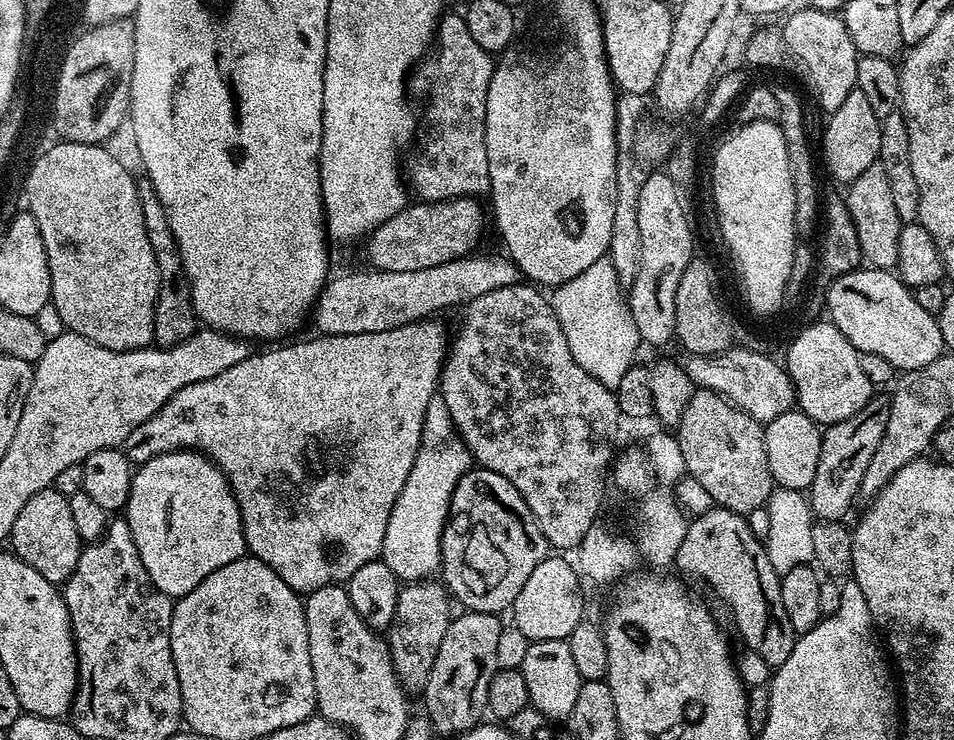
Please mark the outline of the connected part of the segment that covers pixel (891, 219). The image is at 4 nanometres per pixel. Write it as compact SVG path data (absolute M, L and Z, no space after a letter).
M879 162L866 166L866 170L862 170L862 174L858 174L858 178L847 185L846 199L850 218L854 218L854 230L858 230L858 246L862 246L863 263L873 268L895 269L898 262L898 234L902 222L890 195L886 170L882 170Z

